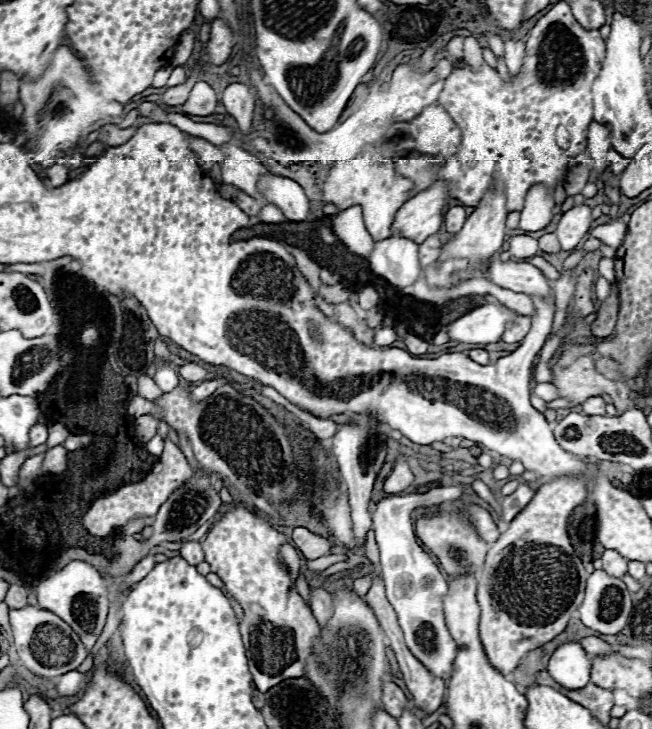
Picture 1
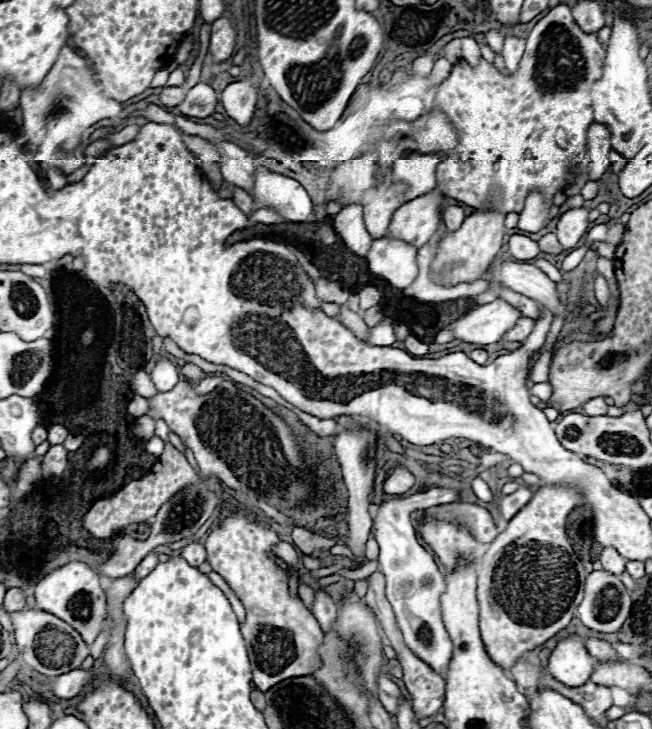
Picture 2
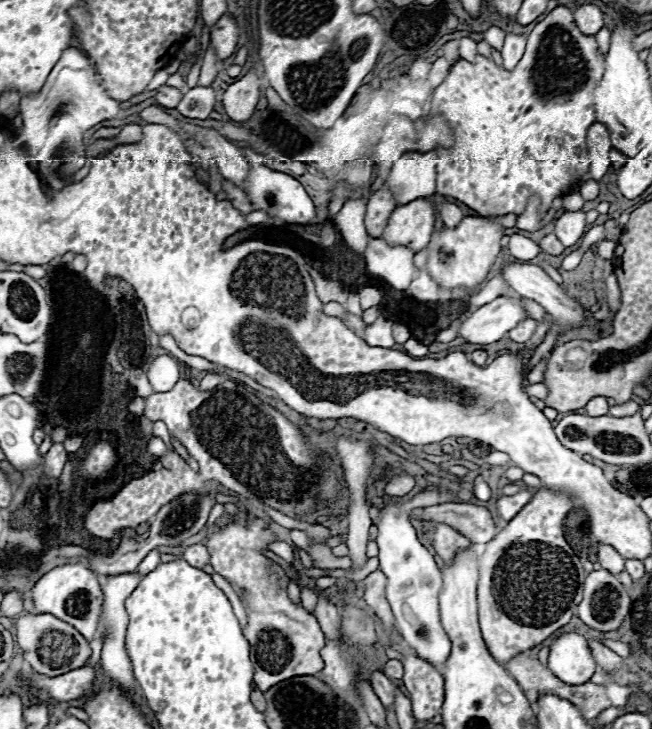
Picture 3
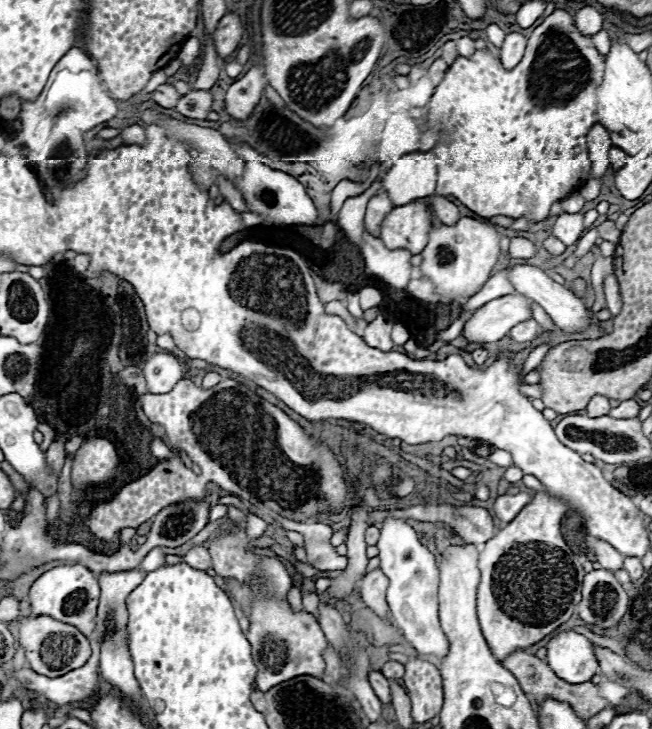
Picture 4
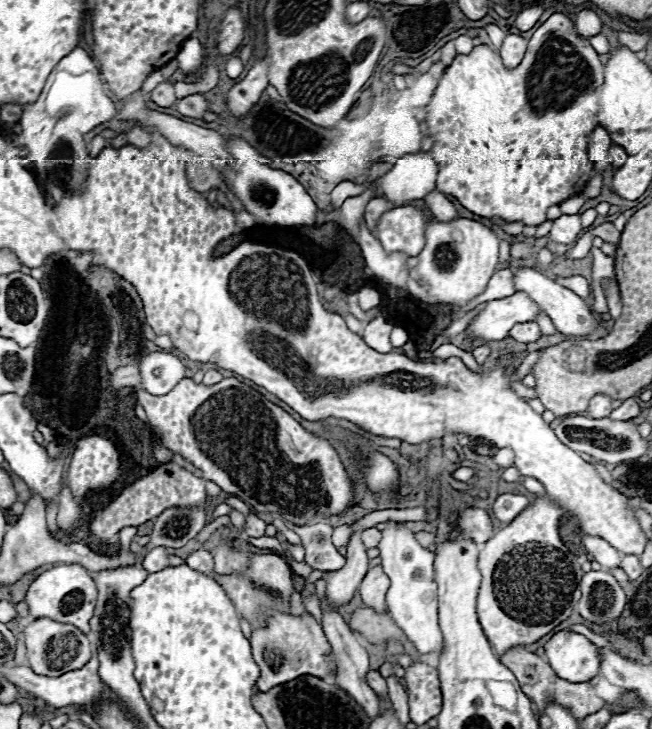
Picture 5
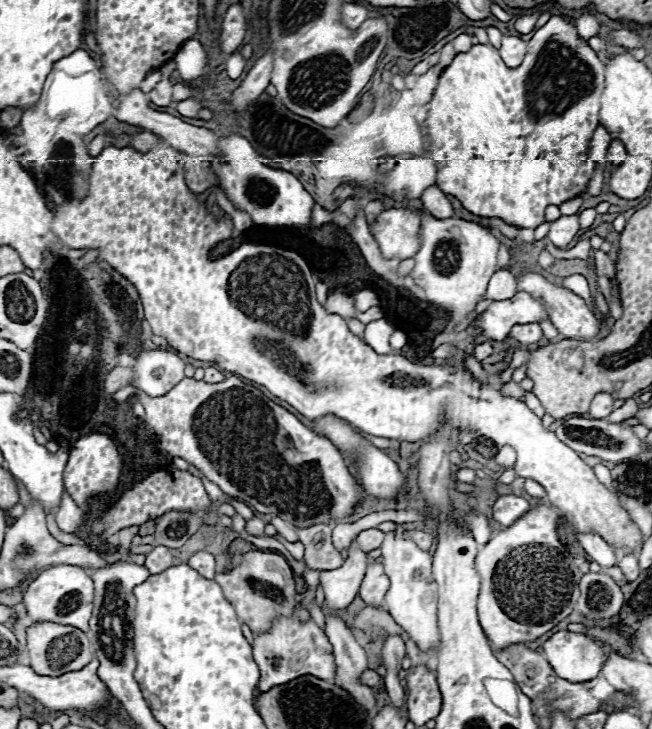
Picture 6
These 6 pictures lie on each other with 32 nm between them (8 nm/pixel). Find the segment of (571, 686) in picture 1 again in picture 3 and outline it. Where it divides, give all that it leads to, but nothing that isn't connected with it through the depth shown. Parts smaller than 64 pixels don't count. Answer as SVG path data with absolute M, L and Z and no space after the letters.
M562 634L548 648L548 668L566 684L584 684L596 672L596 660L582 634Z

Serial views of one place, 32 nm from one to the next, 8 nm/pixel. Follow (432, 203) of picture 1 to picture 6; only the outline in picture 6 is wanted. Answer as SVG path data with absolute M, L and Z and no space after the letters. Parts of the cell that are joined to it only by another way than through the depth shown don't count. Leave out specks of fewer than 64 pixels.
M390 208L390 210L384 210L382 214L376 216L374 224L370 224L370 234L378 242L384 258L398 256L398 260L404 260L404 258L412 258L416 254L418 246L420 246L418 228L420 228L420 218L414 210L410 210L410 208Z

